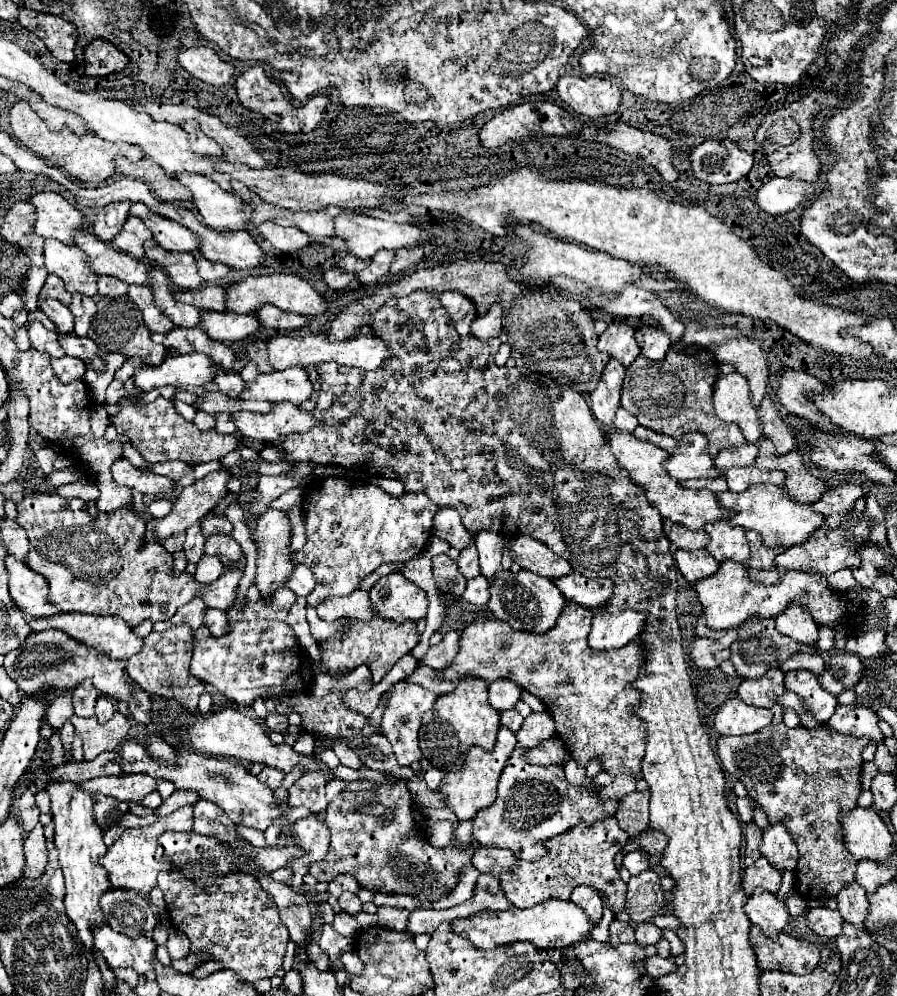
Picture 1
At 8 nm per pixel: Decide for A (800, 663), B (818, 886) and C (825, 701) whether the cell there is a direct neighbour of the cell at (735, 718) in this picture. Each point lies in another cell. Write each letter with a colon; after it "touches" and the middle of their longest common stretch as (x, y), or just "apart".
A: apart
B: touches (747, 733)
C: apart

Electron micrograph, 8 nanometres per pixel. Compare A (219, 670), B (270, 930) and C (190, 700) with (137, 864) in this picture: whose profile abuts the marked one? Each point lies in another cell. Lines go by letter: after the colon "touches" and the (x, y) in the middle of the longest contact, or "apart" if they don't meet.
A: apart
B: touches (157, 878)
C: apart

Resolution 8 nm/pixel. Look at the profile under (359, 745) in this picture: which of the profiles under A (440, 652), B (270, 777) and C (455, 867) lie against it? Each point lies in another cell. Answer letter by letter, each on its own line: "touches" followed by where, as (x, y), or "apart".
A: apart
B: apart
C: touches (400, 778)

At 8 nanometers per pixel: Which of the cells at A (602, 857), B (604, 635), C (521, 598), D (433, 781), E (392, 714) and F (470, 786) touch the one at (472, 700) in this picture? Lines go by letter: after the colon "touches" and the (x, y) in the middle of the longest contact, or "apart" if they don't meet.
A: apart
B: apart
C: apart
D: touches (434, 765)
E: touches (420, 726)
F: touches (479, 748)

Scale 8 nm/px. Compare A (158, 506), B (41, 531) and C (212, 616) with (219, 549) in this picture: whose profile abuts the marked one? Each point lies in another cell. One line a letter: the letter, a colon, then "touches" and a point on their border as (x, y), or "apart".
A: apart
B: touches (233, 567)
C: apart

